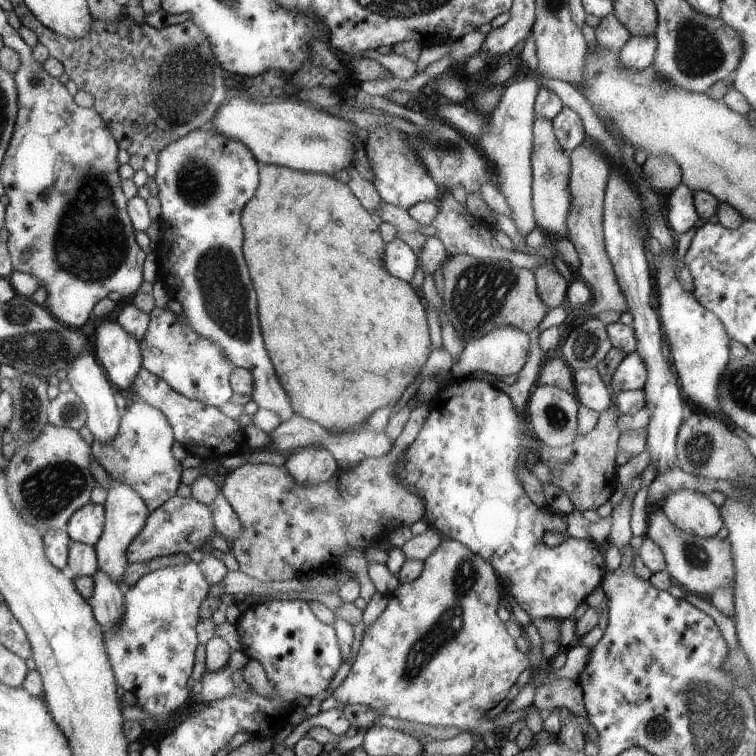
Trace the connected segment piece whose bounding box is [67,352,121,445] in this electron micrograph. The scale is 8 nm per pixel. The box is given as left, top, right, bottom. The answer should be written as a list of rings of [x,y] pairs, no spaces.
[[[87,352],[84,355],[78,356],[74,360],[73,366],[70,366],[67,373],[67,380],[72,385],[72,391],[80,398],[80,401],[85,407],[87,420],[85,426],[94,435],[94,441],[100,442],[102,445],[110,444],[117,436],[121,427],[121,416],[118,412],[114,394],[116,389],[106,377],[105,370],[96,362],[96,358]]]

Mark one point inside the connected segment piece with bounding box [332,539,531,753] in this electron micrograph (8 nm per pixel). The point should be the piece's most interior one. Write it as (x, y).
(438, 655)

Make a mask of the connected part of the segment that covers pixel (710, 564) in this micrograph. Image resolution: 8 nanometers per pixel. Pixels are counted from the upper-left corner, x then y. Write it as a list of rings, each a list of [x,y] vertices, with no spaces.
[[[659,504],[648,505],[648,527],[646,535],[649,540],[662,550],[665,559],[665,570],[670,573],[673,580],[677,580],[680,586],[692,595],[700,596],[710,601],[712,592],[719,587],[733,586],[736,576],[734,556],[732,556],[730,542],[720,540],[718,537],[703,538],[686,533],[677,528]]]

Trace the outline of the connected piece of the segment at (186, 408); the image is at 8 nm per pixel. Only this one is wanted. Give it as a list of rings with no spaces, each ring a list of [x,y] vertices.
[[[144,367],[131,391],[139,396],[140,401],[156,407],[164,414],[173,429],[175,440],[182,444],[188,455],[196,456],[203,462],[208,460],[220,462],[223,457],[251,450],[245,441],[245,430],[236,419],[228,418],[219,408],[184,397],[170,388],[168,382],[161,380],[160,377],[157,378]]]

